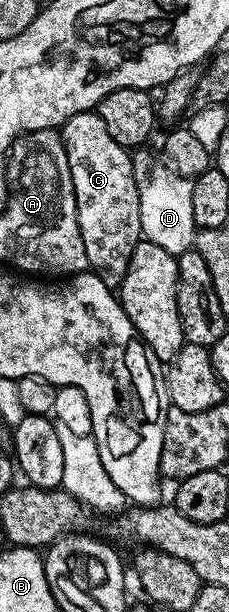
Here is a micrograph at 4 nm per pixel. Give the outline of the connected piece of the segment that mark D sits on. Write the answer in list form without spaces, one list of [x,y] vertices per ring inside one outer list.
[[[138,148],[132,154],[132,172],[136,180],[136,192],[140,196],[140,224],[142,238],[152,244],[160,244],[164,252],[183,254],[196,242],[196,227],[192,212],[192,182],[169,165],[165,157],[156,155],[150,148]]]

